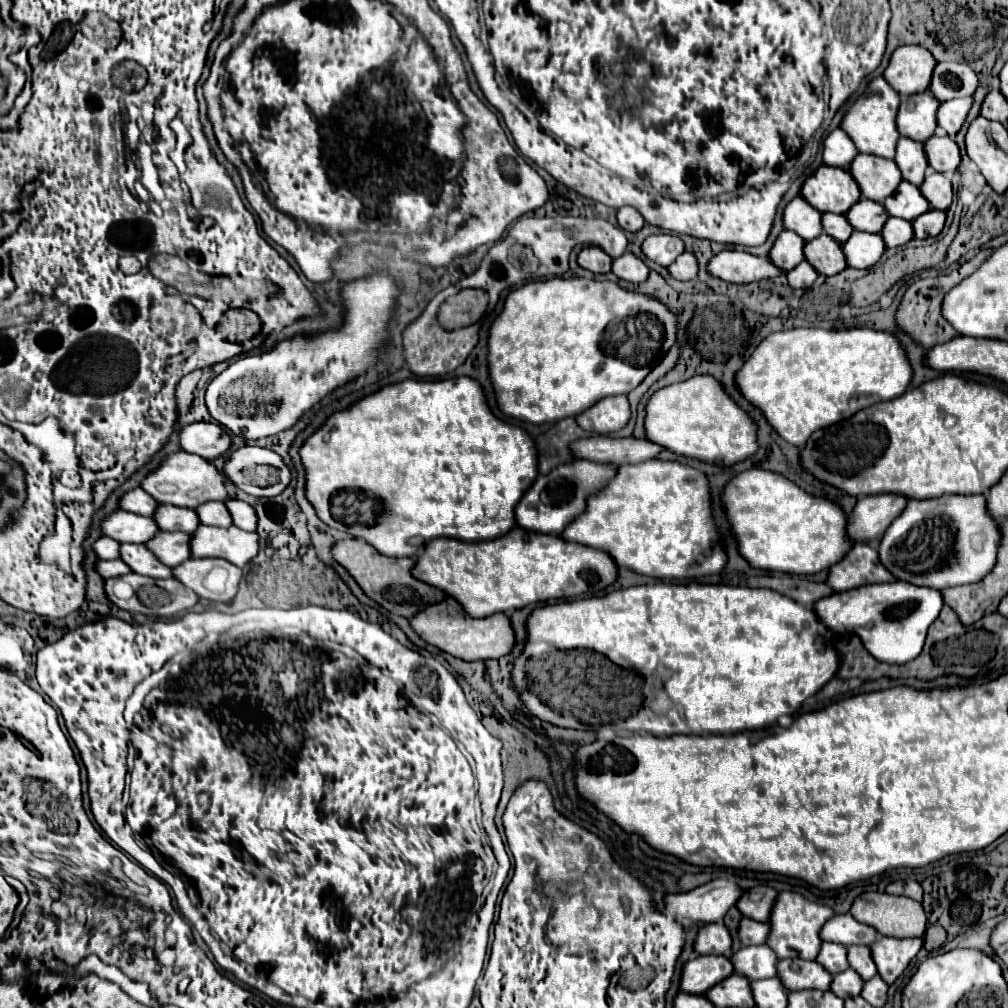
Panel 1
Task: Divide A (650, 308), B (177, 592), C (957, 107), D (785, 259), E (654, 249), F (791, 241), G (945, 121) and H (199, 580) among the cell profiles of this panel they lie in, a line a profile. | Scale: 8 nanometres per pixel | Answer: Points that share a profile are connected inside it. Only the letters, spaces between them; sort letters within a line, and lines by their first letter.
A
B
C G
D F
E
H

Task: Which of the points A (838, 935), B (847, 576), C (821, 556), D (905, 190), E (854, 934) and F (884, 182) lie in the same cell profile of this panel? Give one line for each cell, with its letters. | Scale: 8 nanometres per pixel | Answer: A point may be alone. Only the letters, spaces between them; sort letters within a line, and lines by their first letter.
A E
B
C
D
F

